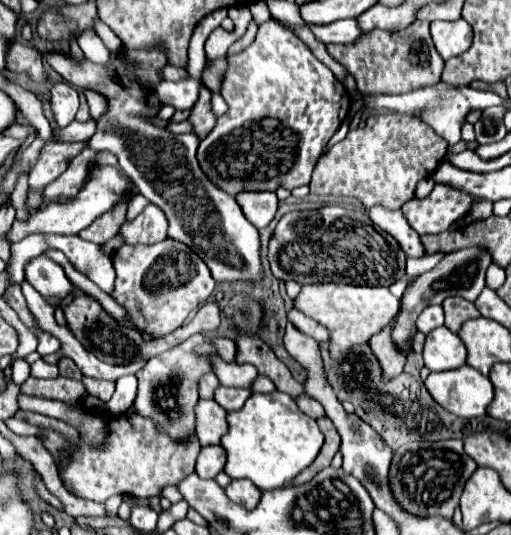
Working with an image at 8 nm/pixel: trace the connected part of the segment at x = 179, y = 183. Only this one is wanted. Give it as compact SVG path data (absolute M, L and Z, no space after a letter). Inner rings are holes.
M120 50L112 52L112 58L106 66L92 64L90 60L84 60L84 64L76 64L72 56L62 54L46 54L46 60L68 82L78 84L82 90L96 90L108 100L110 110L98 120L100 130L90 138L90 148L94 152L110 150L118 156L120 168L134 182L138 192L166 212L166 218L170 222L168 238L190 246L206 262L216 282L262 284L264 268L260 260L260 234L248 222L238 202L222 190L216 190L216 186L212 186L212 182L204 178L196 160L196 150L200 144L198 136L176 136L166 132L164 128L158 128L150 120L138 118L154 118L158 112L158 108L148 108L144 100L150 88L160 80L158 70L168 64L166 56L158 50ZM126 60L136 60L142 64L142 68L132 72L126 68Z

